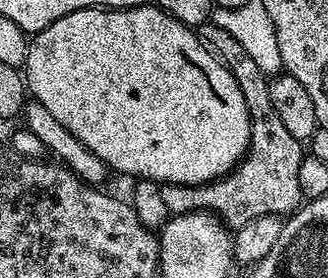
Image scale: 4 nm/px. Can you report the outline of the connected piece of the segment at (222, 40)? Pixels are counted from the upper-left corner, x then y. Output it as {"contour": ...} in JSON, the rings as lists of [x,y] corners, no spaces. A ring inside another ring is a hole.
{"contour":[[[214,22],[200,24],[196,33],[210,47],[218,61],[230,69],[232,76],[236,76],[236,84],[240,84],[240,92],[244,92],[244,104],[248,104],[250,113],[250,143],[246,149],[246,157],[225,178],[206,182],[202,186],[165,183],[162,186],[164,205],[168,207],[171,216],[191,214],[197,210],[217,214],[230,228],[248,224],[248,220],[256,216],[293,214],[303,201],[298,174],[300,160],[304,157],[304,146],[296,140],[296,136],[291,136],[286,131],[276,108],[272,108],[268,76],[260,72],[259,66],[250,59],[248,52],[244,52],[244,48]]]}

